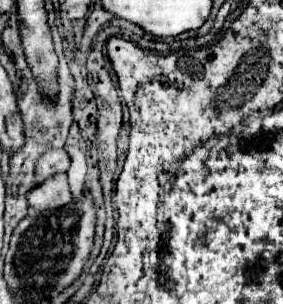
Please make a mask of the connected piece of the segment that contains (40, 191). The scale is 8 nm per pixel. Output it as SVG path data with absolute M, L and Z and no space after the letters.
M56 174L46 178L42 184L36 184L26 192L26 200L28 200L28 206L34 208L36 212L66 206L72 200L66 174Z

